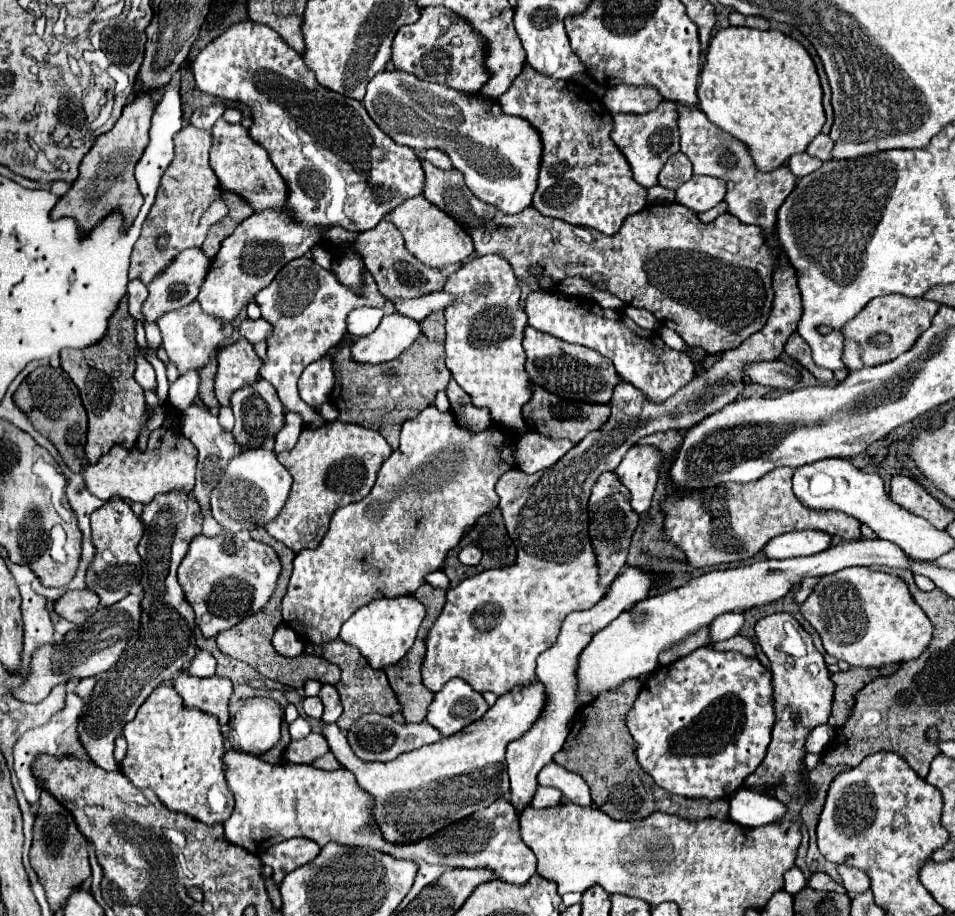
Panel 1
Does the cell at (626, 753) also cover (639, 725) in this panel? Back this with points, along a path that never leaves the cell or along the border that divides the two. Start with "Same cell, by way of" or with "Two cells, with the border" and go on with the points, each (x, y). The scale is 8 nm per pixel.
Two cells, with the border (643, 686), (638, 697), (634, 700), (632, 708), (627, 713), (625, 723), (630, 736), (637, 742), (638, 762), (652, 776), (654, 782)

